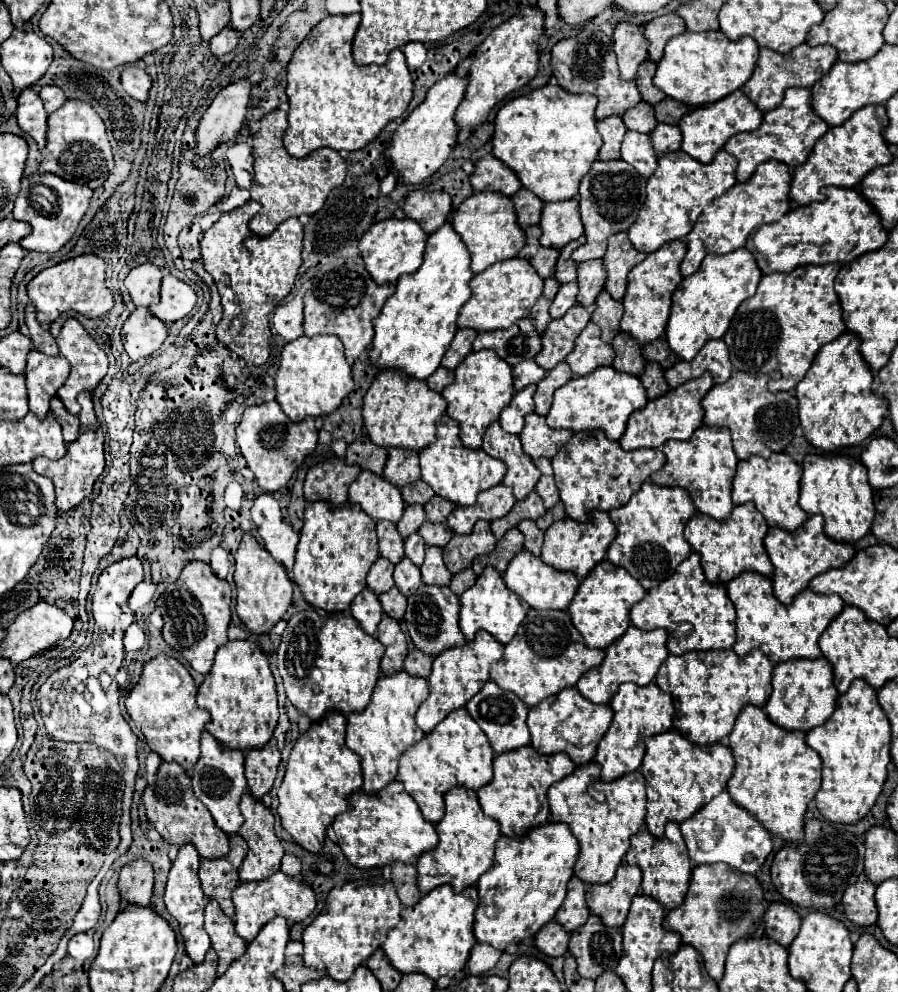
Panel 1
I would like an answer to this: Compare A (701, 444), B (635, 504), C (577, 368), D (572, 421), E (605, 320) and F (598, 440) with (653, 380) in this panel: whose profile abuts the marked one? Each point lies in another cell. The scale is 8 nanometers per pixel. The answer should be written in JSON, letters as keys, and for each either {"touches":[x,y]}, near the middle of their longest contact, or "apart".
{"A":"apart","B":"apart","C":"apart","D":{"touches":[643,388]},"E":"apart","F":"apart"}

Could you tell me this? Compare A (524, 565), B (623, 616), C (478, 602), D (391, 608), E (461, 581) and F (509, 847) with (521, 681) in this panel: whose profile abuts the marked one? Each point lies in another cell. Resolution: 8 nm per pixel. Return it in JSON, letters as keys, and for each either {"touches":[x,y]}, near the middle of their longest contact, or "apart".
{"A":{"touches":[549,609]},"B":{"touches":[580,634]},"C":{"touches":[518,628]},"D":"apart","E":"apart","F":"apart"}

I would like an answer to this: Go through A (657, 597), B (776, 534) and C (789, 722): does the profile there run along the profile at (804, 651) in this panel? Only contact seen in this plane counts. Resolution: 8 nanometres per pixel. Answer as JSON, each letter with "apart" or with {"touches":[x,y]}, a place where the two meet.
{"A":{"touches":[735,614]},"B":{"touches":[779,600]},"C":{"touches":[799,658]}}

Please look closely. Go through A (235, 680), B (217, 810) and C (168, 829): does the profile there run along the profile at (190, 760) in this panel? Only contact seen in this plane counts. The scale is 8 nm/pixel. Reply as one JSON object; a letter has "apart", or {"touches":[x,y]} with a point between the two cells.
{"A":{"touches":[202,708]},"B":{"touches":[200,751]},"C":{"touches":[178,764]}}

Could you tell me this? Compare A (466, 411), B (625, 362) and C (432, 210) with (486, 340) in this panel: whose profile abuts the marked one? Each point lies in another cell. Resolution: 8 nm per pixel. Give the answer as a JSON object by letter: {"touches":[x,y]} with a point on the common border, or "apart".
{"A":{"touches":[495,354]},"B":"apart","C":"apart"}

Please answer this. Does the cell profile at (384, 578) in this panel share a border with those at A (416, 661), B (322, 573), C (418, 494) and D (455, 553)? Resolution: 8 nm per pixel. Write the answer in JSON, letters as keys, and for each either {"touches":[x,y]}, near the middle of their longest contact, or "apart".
{"A":"apart","B":{"touches":[369,571]},"C":"apart","D":"apart"}

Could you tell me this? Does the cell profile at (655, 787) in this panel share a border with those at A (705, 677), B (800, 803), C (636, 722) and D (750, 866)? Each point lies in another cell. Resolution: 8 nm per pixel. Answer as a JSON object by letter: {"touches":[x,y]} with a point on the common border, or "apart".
{"A":{"touches":[691,741]},"B":{"touches":[733,767]},"C":{"touches":[646,745]},"D":{"touches":[703,806]}}

